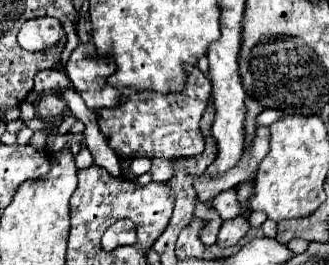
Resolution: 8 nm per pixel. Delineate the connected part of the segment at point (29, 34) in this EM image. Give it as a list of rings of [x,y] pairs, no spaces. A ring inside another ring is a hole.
[[[37,17],[25,21],[17,41],[27,51],[49,51],[65,37],[63,25],[55,17]]]

